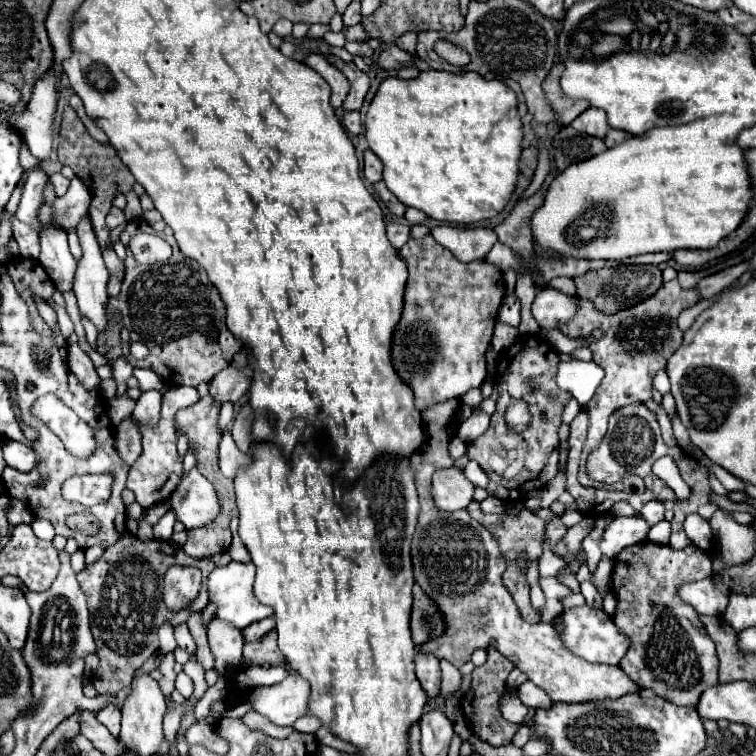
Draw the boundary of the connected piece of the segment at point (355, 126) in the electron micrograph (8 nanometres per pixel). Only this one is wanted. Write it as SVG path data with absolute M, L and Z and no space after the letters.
M345 111L341 123L343 123L343 127L351 135L359 135L361 133L361 117L359 117L359 111Z

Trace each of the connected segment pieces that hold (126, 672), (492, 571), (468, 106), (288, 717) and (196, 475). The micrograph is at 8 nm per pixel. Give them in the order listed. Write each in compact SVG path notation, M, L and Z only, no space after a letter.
M127 533L115 545L107 547L107 551L101 555L99 561L79 571L77 581L83 593L87 595L87 603L91 611L91 633L97 643L97 657L101 659L93 679L97 693L117 695L121 689L129 687L133 679L133 671L139 669L159 649L157 627L163 621L171 621L173 625L187 621L189 609L181 609L173 613L171 609L167 609L161 597L161 585L163 585L163 575L167 567L195 565L201 569L203 587L197 599L191 603L191 607L197 611L207 605L205 579L215 567L227 565L229 561L231 561L229 553L221 553L207 559L195 559L183 553L183 549L175 549L169 541L157 541L157 539L141 541L135 535Z
M451 399L451 401L443 401L441 405L431 405L431 407L423 409L421 417L423 417L423 429L425 429L425 441L411 455L411 469L415 473L415 485L417 485L419 503L421 503L419 521L417 521L417 529L415 529L413 545L411 545L415 583L427 593L427 597L431 597L431 601L435 601L435 605L443 613L443 621L445 621L443 635L427 641L421 649L433 653L439 659L447 659L455 667L461 667L463 663L467 663L471 659L473 649L487 647L491 641L495 641L499 653L505 655L509 661L513 661L513 665L517 669L521 669L537 687L541 687L551 697L551 701L579 703L579 701L593 701L593 699L605 699L605 697L621 697L621 695L637 691L637 685L619 667L589 663L583 657L577 657L571 651L567 651L563 647L561 639L557 637L555 629L549 623L527 623L521 617L509 589L503 585L503 571L507 569L507 561L499 553L499 541L495 541L491 531L487 531L483 525L479 525L467 513L467 509L463 509L463 511L459 509L453 513L441 513L439 509L435 509L435 503L431 497L431 475L435 469L441 469L441 467L453 463L453 459L449 455L449 443L457 437L459 405L461 405L459 399Z
M427 69L415 79L383 79L365 115L365 139L385 165L383 181L387 189L405 207L421 209L437 221L455 225L491 219L503 209L517 183L517 159L523 149L515 93L503 81L487 81L471 71L449 73Z
M289 673L281 683L253 687L243 701L275 725L293 725L305 715L309 693L309 683L297 673Z
M195 467L173 491L171 509L177 513L177 519L185 529L195 529L209 525L217 517L221 505L211 481L207 481Z

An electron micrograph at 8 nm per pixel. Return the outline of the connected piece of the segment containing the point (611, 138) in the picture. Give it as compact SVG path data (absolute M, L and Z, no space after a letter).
M609 129L607 135L605 135L605 145L607 145L607 147L615 147L617 143L621 143L621 141L625 141L625 139L629 139L629 137L631 137L631 135L629 135L627 131Z

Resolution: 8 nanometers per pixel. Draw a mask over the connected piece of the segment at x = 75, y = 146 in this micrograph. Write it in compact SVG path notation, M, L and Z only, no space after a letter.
M65 107L65 111L63 111L63 121L61 121L61 131L59 131L59 161L63 165L69 165L77 173L77 177L93 193L89 215L91 215L91 221L93 221L97 241L99 241L101 247L105 247L109 243L109 229L105 227L105 215L111 209L113 195L115 193L125 193L133 187L135 179L133 179L131 171L127 171L127 165L123 165L119 161L119 155L115 153L113 145L99 143L89 135L89 131L81 123L79 115L71 107Z

